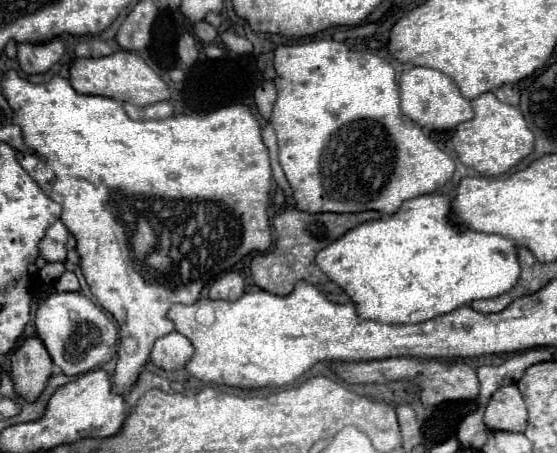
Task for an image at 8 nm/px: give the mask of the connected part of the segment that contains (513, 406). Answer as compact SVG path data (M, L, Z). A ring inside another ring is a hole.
M515 384L499 386L485 410L485 424L491 430L505 432L525 432L527 428L527 408L525 400Z

